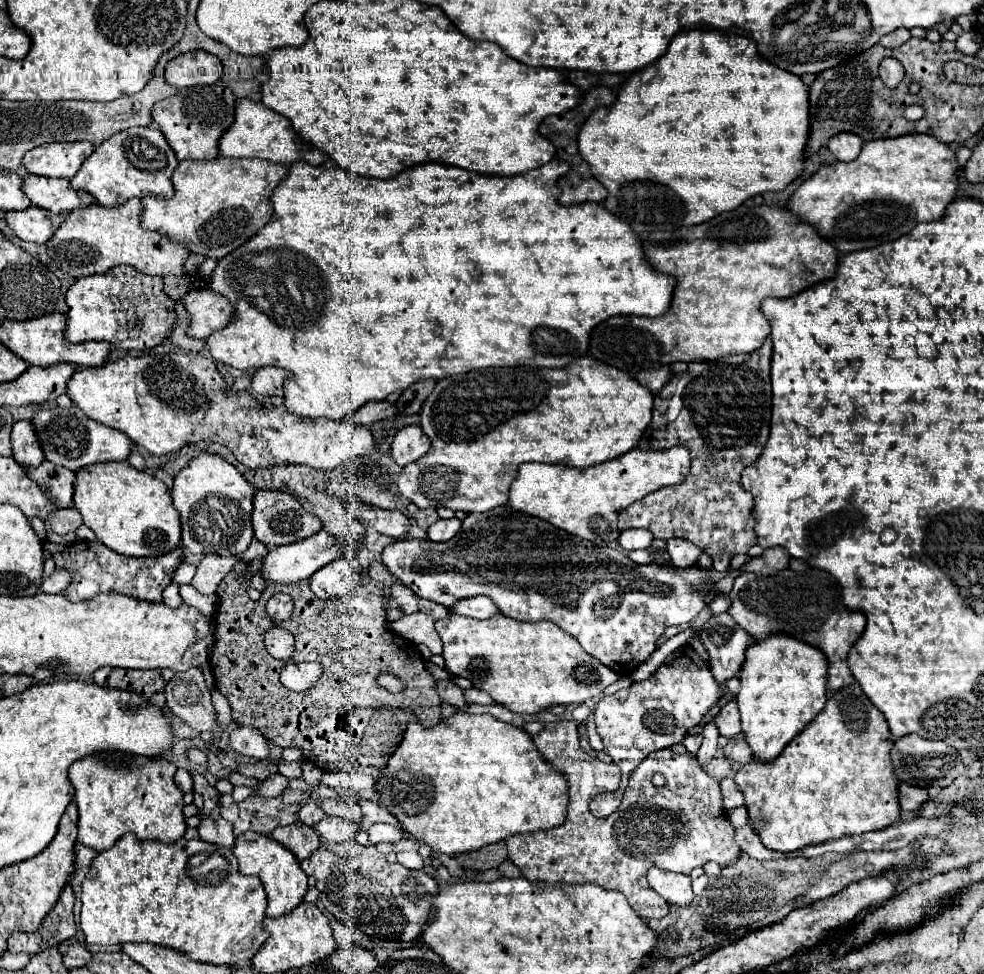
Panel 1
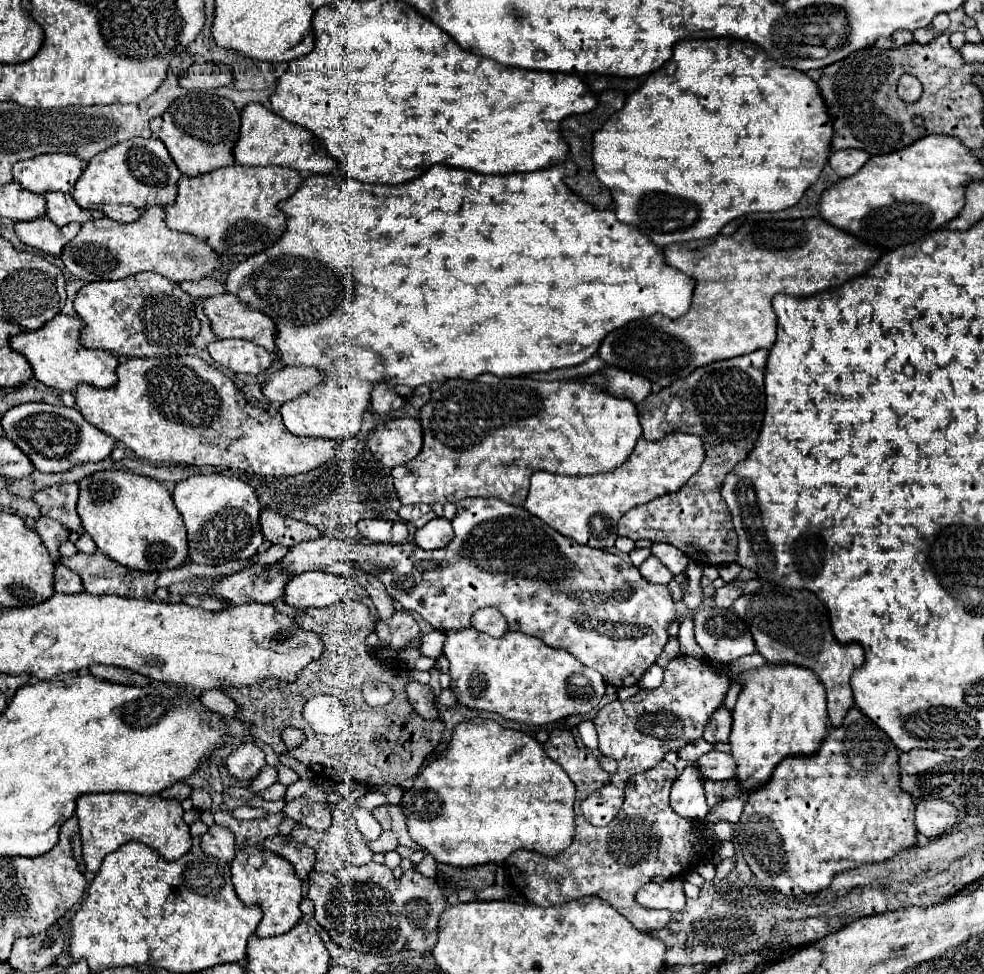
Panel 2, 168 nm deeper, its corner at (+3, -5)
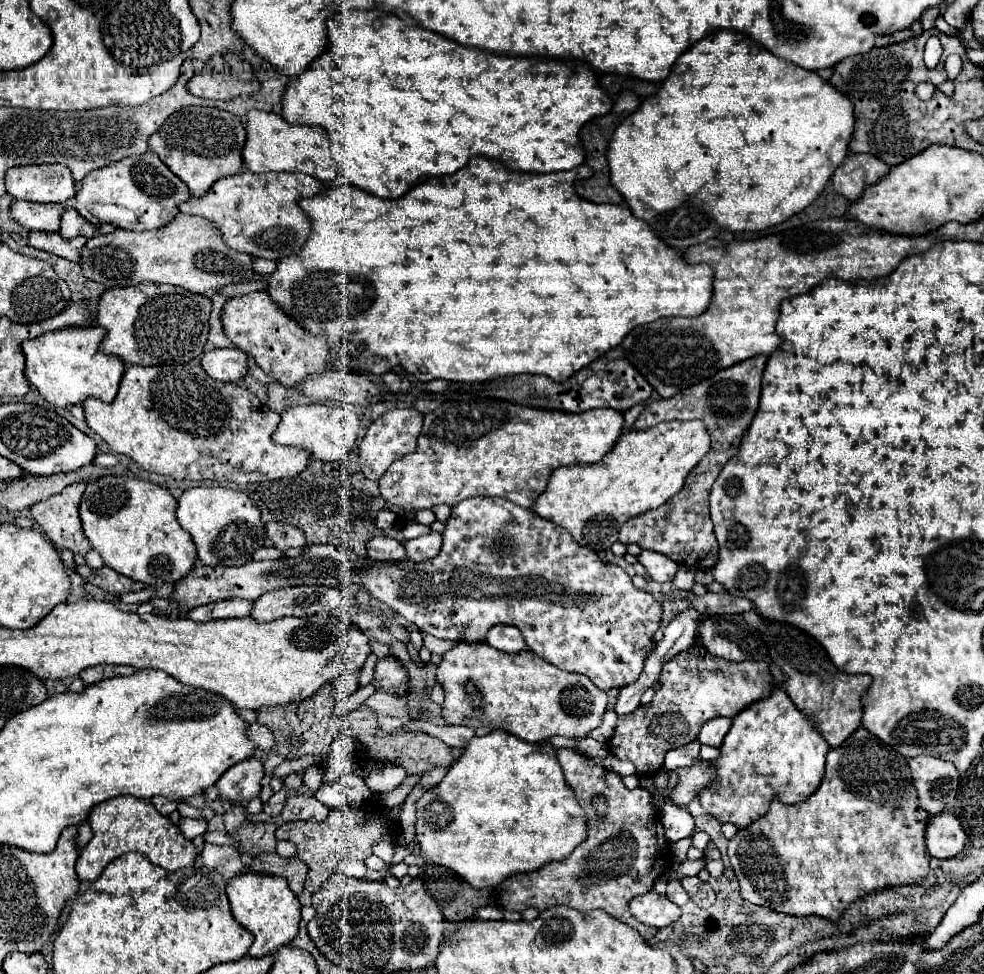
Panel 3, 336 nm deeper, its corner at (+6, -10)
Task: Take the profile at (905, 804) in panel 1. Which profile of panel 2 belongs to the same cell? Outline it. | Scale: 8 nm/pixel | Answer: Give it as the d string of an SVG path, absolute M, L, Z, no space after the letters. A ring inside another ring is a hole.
M921 801L917 805L915 825L925 837L943 837L959 825L959 815L947 801Z

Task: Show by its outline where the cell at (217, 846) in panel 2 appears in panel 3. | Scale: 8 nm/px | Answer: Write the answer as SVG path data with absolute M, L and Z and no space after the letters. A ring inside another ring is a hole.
M206 842L200 856L202 856L204 866L220 872L224 880L230 880L244 870L240 852L234 846L216 846L216 844Z

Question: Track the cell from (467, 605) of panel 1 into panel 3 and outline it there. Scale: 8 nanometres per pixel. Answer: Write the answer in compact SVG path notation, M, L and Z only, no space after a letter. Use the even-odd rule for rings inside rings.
M502 624L492 626L488 630L486 642L498 650L504 650L504 652L520 652L526 648L524 638L516 626L502 626Z

